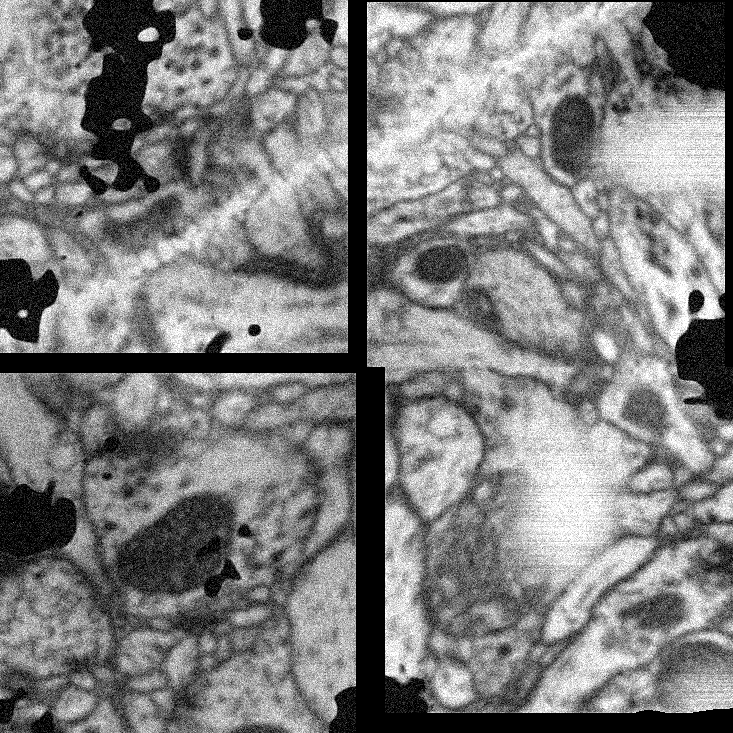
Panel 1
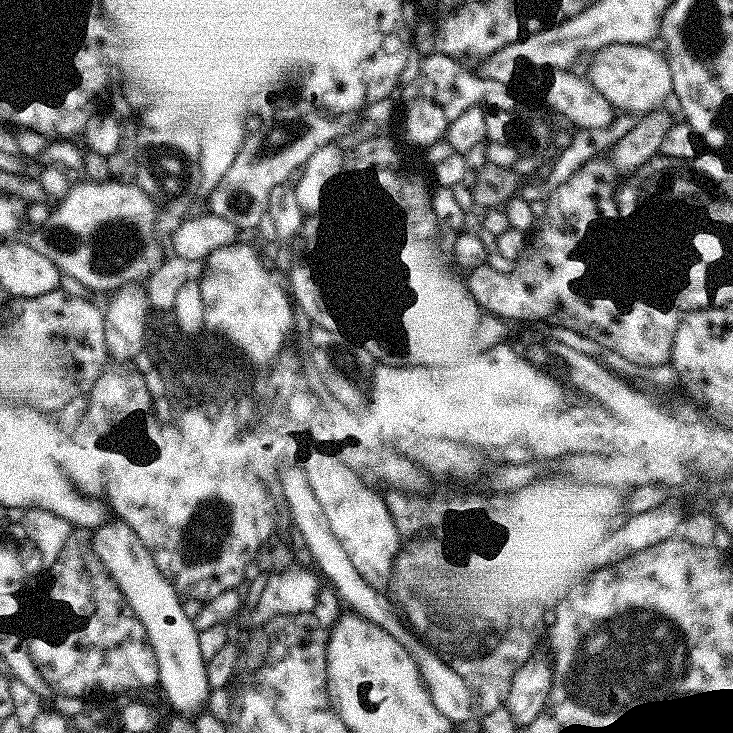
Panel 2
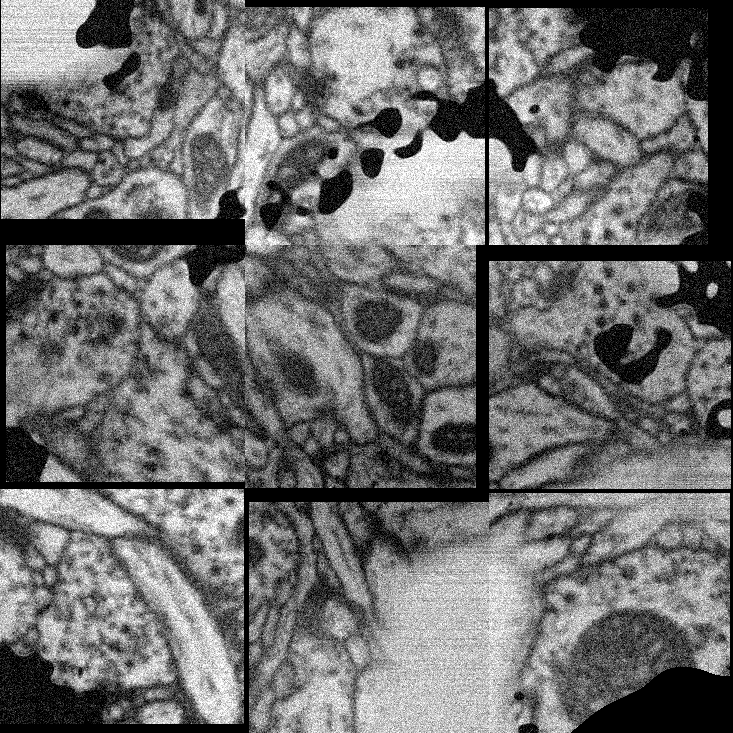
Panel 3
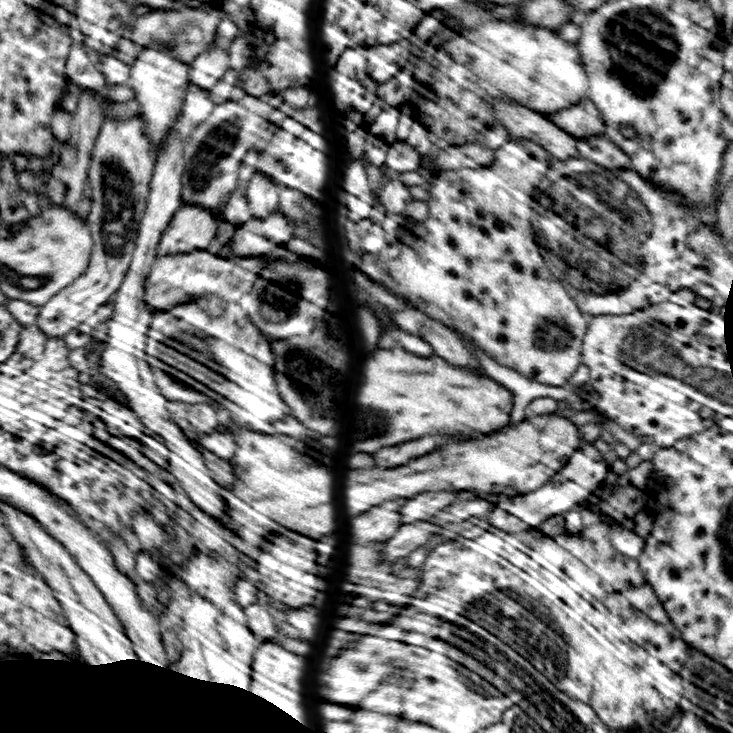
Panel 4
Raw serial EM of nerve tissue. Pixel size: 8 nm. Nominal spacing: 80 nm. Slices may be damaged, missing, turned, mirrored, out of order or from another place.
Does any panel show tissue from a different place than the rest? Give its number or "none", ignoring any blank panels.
none

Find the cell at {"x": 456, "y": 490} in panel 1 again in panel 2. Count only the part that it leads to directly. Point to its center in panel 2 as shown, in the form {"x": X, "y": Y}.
{"x": 359, "y": 517}

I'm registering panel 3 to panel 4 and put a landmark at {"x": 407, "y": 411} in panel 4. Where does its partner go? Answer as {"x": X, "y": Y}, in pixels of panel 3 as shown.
{"x": 526, "y": 444}

